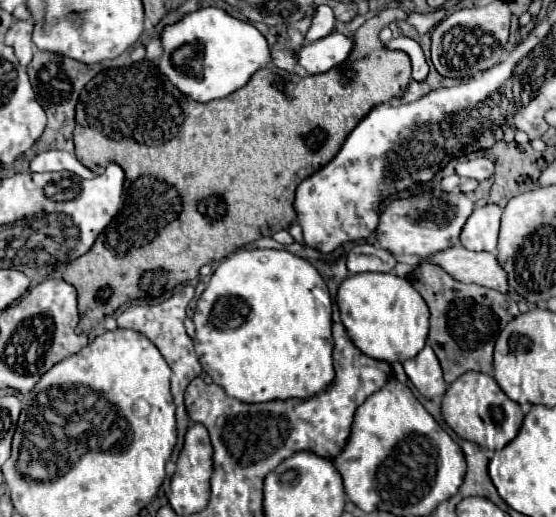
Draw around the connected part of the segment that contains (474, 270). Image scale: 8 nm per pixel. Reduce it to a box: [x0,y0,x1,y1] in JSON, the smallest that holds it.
[428,245,508,293]

